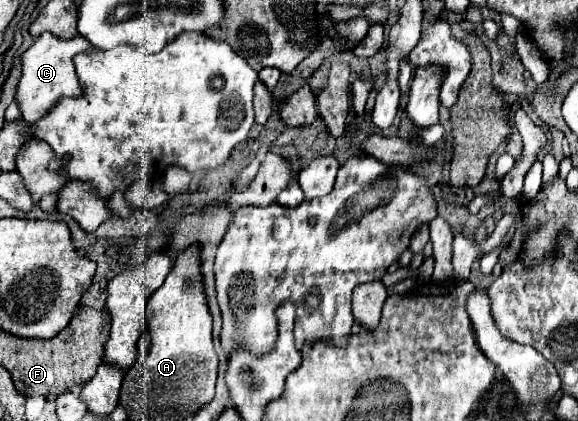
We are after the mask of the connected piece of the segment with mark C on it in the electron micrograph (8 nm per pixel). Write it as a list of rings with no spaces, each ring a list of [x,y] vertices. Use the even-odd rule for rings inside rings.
[[[45,32],[35,40],[35,44],[21,56],[23,76],[17,86],[17,102],[19,102],[21,116],[25,122],[35,124],[41,116],[45,116],[45,112],[49,112],[49,108],[53,108],[53,104],[57,104],[57,100],[65,96],[69,98],[83,96],[81,84],[75,74],[73,56],[81,52],[91,52],[91,50],[93,50],[93,44],[89,44],[89,40],[85,40],[83,36],[61,40],[59,36]]]

